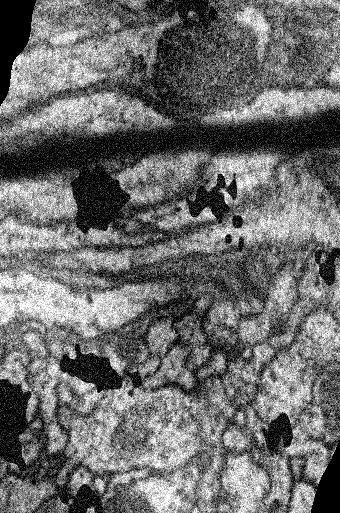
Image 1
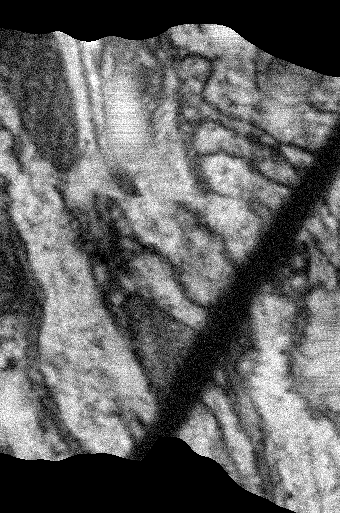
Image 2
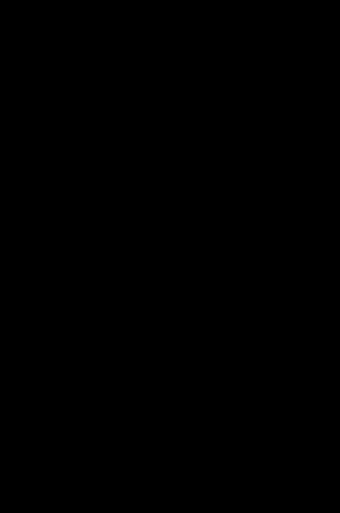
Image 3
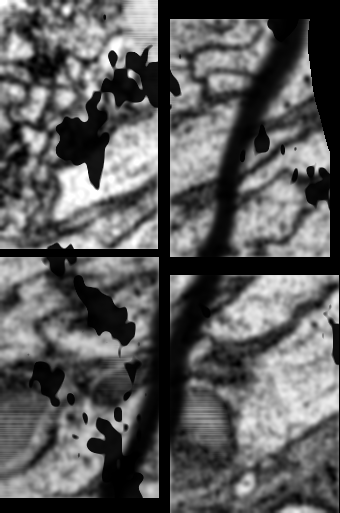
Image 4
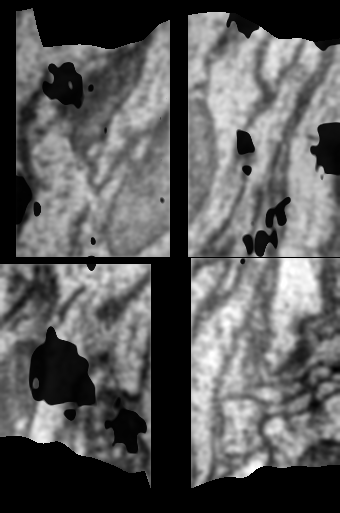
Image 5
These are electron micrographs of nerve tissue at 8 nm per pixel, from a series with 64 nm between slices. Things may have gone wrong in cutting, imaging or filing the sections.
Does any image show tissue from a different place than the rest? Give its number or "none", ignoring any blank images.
none

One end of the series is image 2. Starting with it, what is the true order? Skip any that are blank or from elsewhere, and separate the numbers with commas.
2, 1, 5, 4

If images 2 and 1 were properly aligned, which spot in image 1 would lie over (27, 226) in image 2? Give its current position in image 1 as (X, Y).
(254, 112)

